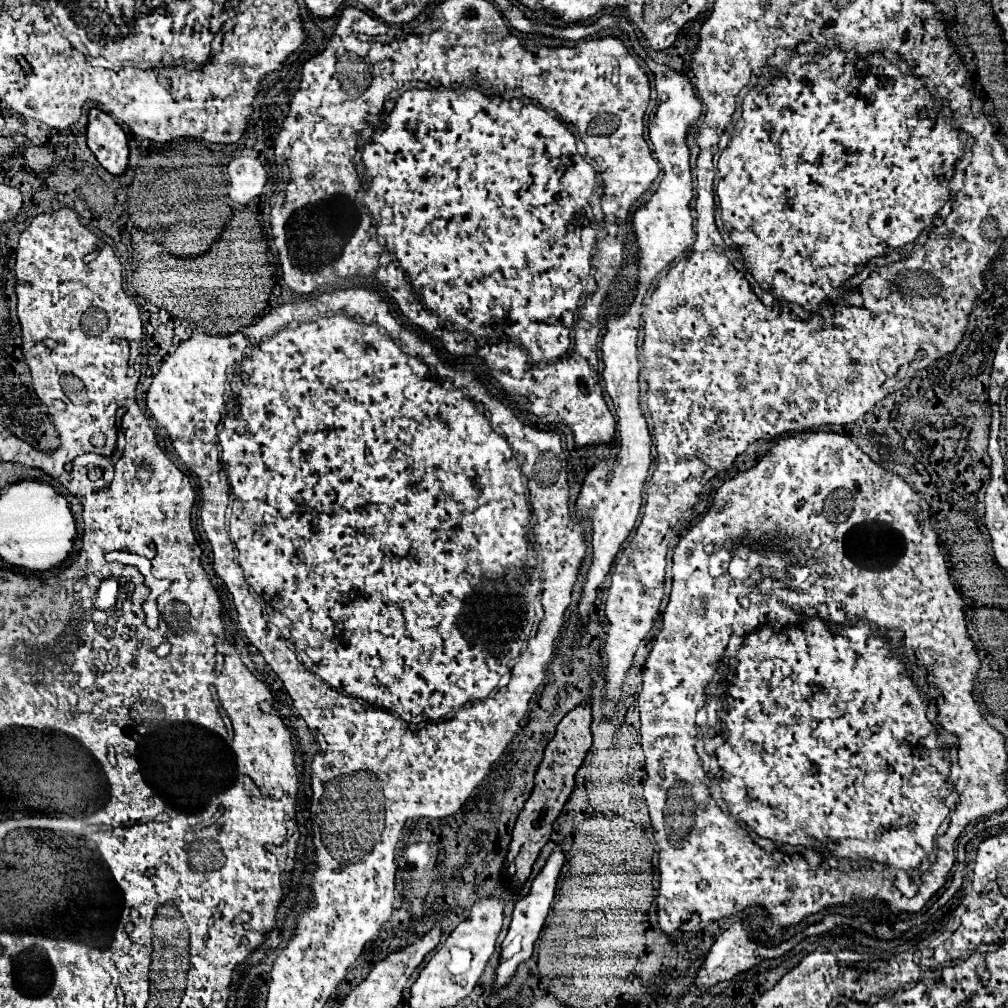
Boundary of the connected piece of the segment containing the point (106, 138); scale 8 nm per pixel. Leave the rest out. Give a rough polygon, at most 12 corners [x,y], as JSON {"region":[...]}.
{"region":[[88,111],[86,141],[106,171],[124,173],[126,133],[108,113]]}

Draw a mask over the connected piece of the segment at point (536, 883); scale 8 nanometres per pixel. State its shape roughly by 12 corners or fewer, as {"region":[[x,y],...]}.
{"region":[[556,845],[514,905],[496,987],[532,955],[564,867]]}

